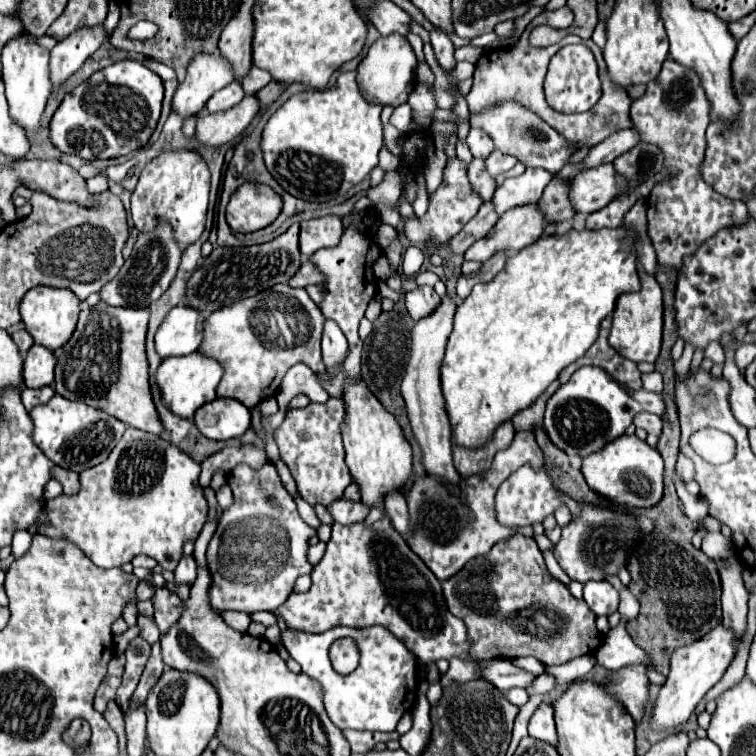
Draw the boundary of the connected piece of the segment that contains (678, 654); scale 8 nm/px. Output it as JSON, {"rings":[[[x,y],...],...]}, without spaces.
{"rings":[[[723,624],[715,626],[709,634],[705,634],[701,640],[677,648],[671,656],[671,672],[667,682],[663,684],[659,698],[653,706],[653,728],[655,730],[671,730],[683,722],[689,720],[689,716],[695,712],[695,706],[701,702],[705,692],[713,688],[721,676],[725,674],[727,666],[735,658],[735,632]]]}

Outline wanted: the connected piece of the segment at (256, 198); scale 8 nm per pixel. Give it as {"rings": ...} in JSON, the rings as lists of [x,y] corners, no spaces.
{"rings":[[[243,184],[227,206],[227,224],[233,232],[255,232],[269,226],[281,212],[281,198],[265,184]]]}

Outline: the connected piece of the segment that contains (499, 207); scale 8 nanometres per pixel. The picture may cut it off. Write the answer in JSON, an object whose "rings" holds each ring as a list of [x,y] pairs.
{"rings":[[[527,168],[521,176],[507,178],[503,186],[495,190],[495,196],[493,196],[495,210],[503,214],[513,206],[537,202],[551,178],[553,176],[543,168]]]}

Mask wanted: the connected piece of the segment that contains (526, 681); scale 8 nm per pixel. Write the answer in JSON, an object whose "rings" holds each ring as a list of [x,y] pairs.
{"rings":[[[495,658],[495,660],[485,660],[481,664],[485,664],[481,678],[495,684],[501,692],[507,692],[511,688],[529,688],[533,684],[533,680],[537,678],[535,674],[531,674],[523,668],[517,668],[511,660]]]}

